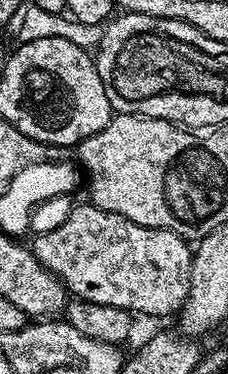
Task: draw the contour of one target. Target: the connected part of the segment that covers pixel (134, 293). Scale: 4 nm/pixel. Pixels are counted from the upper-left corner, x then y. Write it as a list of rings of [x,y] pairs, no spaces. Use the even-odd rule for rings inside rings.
[[[91,205],[74,208],[57,227],[42,232],[30,243],[30,249],[35,253],[36,260],[50,274],[57,275],[75,298],[94,301],[98,305],[121,307],[137,316],[175,316],[190,293],[193,248],[189,240],[173,231],[138,225],[118,213]]]

